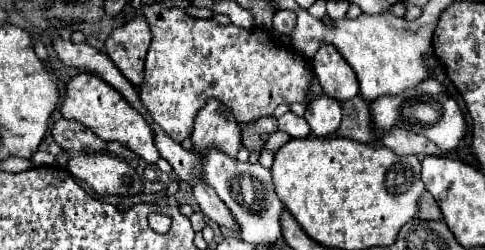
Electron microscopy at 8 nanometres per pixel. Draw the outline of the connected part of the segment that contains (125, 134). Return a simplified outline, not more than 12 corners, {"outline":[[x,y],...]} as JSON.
{"outline":[[95,74],[71,76],[65,118],[147,164],[159,160],[147,120]]}

